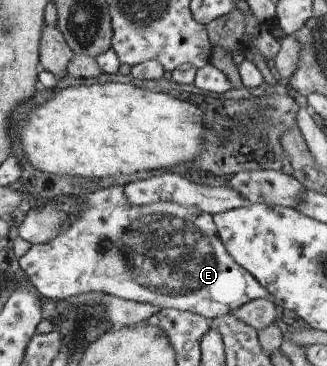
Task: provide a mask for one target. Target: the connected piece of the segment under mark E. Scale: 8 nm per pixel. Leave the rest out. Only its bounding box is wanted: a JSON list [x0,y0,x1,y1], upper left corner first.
[19,185,274,321]

